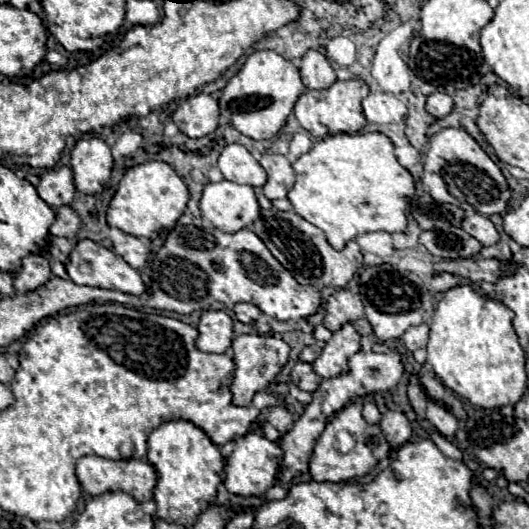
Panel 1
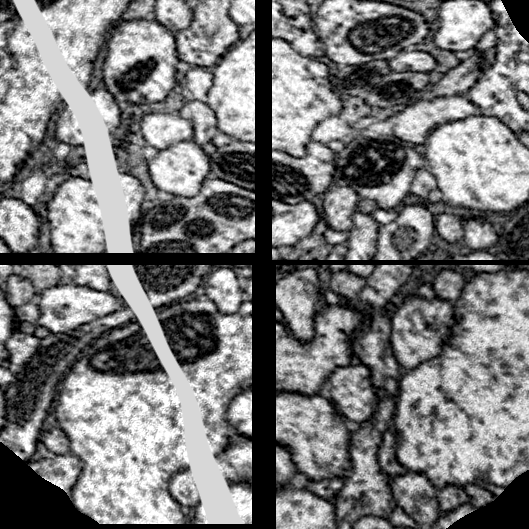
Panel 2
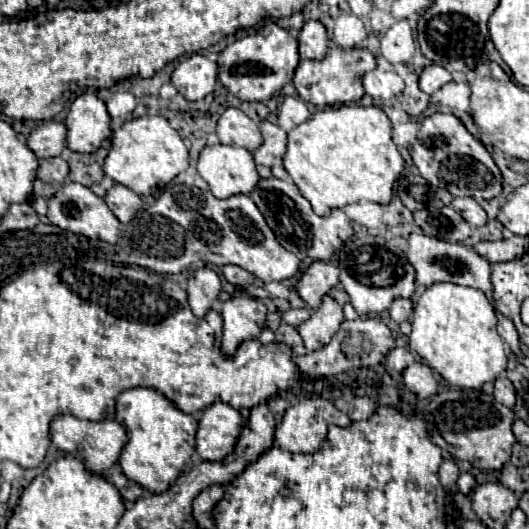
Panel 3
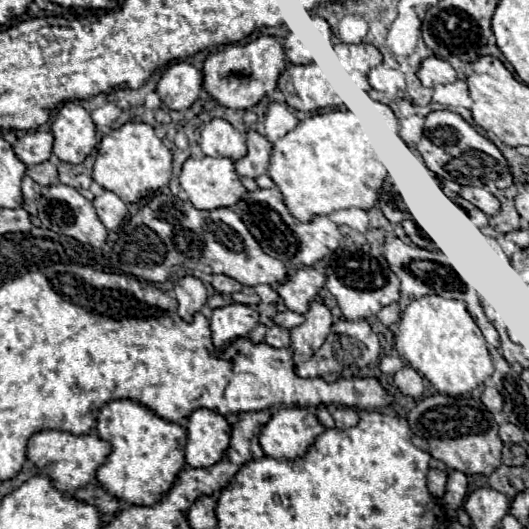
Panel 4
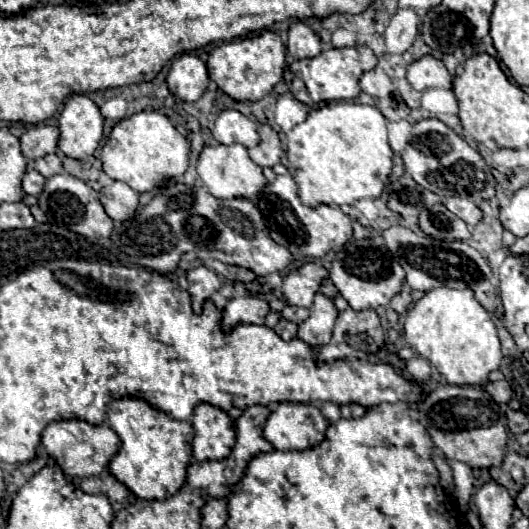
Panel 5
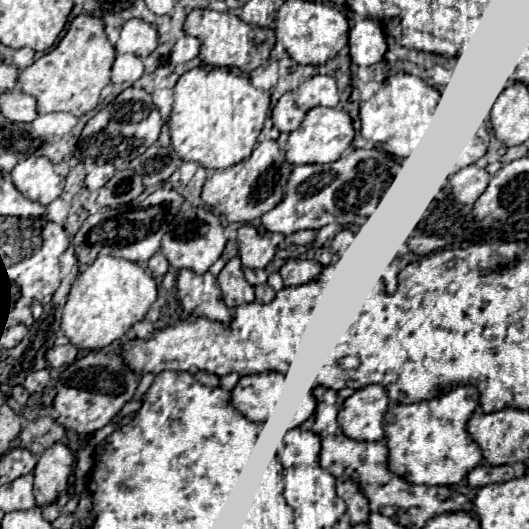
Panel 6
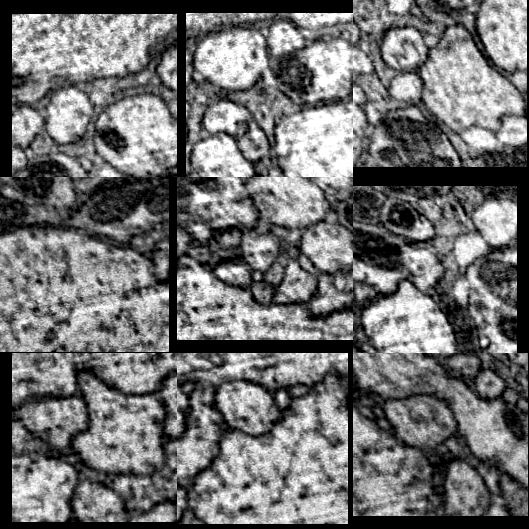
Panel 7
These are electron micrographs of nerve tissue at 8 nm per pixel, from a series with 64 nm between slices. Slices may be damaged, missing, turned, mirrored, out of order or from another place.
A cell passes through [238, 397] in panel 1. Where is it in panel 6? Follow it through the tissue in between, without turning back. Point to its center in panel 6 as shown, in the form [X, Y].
[296, 273]

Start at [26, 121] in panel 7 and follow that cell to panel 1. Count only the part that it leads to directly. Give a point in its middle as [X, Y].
[57, 189]

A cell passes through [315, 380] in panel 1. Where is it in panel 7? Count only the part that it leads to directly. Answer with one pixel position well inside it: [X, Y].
[263, 293]

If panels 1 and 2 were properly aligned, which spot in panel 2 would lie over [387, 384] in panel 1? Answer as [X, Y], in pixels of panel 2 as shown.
[421, 242]

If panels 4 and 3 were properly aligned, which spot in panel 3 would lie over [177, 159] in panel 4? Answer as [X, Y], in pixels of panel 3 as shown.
[193, 148]

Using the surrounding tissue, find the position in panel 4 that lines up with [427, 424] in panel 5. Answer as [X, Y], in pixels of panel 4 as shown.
[416, 432]

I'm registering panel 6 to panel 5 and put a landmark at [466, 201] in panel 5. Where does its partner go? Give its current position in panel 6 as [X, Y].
[96, 168]

